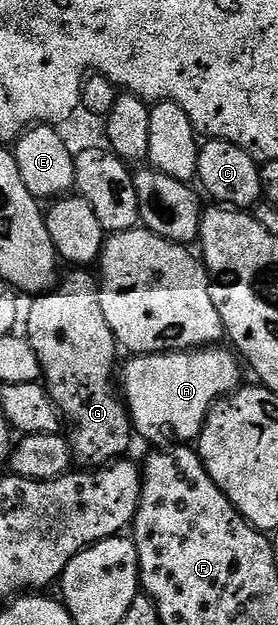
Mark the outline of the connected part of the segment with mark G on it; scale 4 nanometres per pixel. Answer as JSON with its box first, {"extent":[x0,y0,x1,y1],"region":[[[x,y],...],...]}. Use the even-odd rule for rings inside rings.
{"extent":[24,268,132,468],"region":[[[74,268],[69,272],[71,274],[66,279],[63,277],[57,285],[31,301],[34,303],[31,304],[30,311],[27,314],[25,311],[24,314],[24,337],[32,344],[40,360],[41,381],[50,394],[50,399],[57,404],[58,411],[62,413],[68,427],[68,441],[73,461],[77,465],[79,462],[82,465],[79,467],[82,468],[101,468],[121,459],[125,455],[122,453],[130,446],[130,438],[132,439],[130,414],[126,410],[126,403],[116,381],[120,347],[114,338],[112,328],[108,328],[108,320],[104,320],[104,308],[100,308],[95,275],[93,278],[90,272],[82,268]]]}

